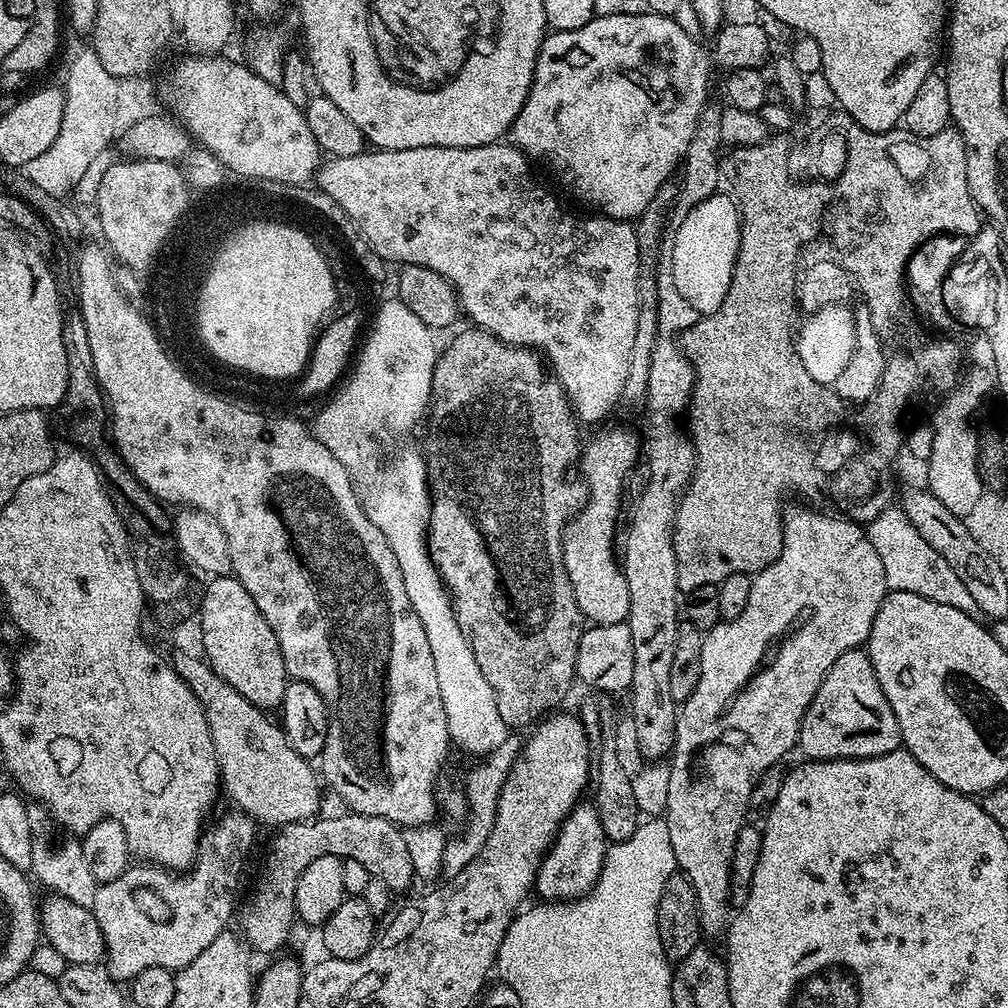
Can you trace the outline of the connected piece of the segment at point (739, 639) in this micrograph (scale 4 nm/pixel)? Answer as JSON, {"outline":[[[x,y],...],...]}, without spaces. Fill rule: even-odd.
{"outline":[[[812,506],[803,507],[792,509],[789,507],[783,513],[782,550],[773,564],[766,566],[761,572],[752,576],[750,598],[746,601],[746,610],[742,610],[742,614],[738,614],[738,618],[716,622],[712,629],[707,629],[704,632],[702,674],[698,678],[698,686],[694,686],[694,694],[690,694],[690,698],[679,705],[676,713],[676,740],[672,743],[670,753],[669,789],[663,815],[670,826],[670,842],[674,846],[676,867],[690,882],[690,886],[694,886],[694,894],[700,911],[700,930],[705,937],[716,936],[719,932],[721,935],[730,923],[728,896],[730,900],[733,895],[732,859],[734,858],[734,846],[740,829],[745,827],[744,815],[749,815],[752,791],[756,789],[758,778],[762,778],[762,774],[766,770],[770,770],[770,766],[781,763],[785,759],[783,756],[791,748],[797,747],[802,718],[806,714],[810,702],[814,702],[814,694],[818,694],[818,686],[822,686],[822,678],[828,673],[830,666],[834,666],[834,662],[838,662],[838,658],[842,658],[842,654],[846,654],[846,650],[854,650],[867,645],[868,635],[874,626],[874,618],[878,614],[878,606],[882,606],[885,596],[890,591],[886,582],[885,567],[882,566],[882,561],[878,558],[873,543],[870,542],[870,538],[867,537],[866,531],[861,525],[840,514],[827,516],[829,514],[827,511],[817,510]]]}

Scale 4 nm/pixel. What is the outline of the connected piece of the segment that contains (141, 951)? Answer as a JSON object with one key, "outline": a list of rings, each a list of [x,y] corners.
{"outline":[[[231,810],[216,825],[209,827],[207,831],[200,837],[200,851],[196,854],[196,863],[191,870],[176,871],[167,868],[161,868],[151,862],[136,862],[127,867],[120,877],[114,878],[113,881],[97,883],[97,893],[94,894],[94,902],[91,906],[94,918],[98,918],[98,922],[102,926],[102,934],[104,935],[104,950],[106,953],[106,967],[109,975],[117,982],[131,982],[136,975],[150,967],[166,967],[171,970],[179,970],[190,966],[190,962],[194,962],[194,958],[198,958],[198,954],[202,954],[202,950],[206,950],[206,946],[210,946],[210,942],[214,942],[214,938],[218,938],[218,934],[222,934],[229,927],[228,919],[233,919],[234,909],[237,907],[236,891],[240,888],[240,875],[244,872],[244,852],[248,852],[252,848],[252,843],[256,840],[256,830],[258,824],[255,820],[241,810]]]}

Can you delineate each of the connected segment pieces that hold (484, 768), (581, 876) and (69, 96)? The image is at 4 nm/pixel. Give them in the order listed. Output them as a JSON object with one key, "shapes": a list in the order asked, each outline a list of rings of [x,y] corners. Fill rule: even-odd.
{"shapes":[[[[510,732],[506,739],[496,746],[495,750],[487,753],[485,758],[481,759],[484,761],[476,765],[467,776],[466,790],[464,790],[468,813],[468,819],[464,824],[466,830],[464,836],[458,837],[455,841],[452,840],[447,850],[444,851],[441,875],[445,879],[449,880],[460,874],[485,846],[486,839],[488,839],[493,830],[498,794],[501,793],[501,788],[505,784],[505,779],[513,762],[516,760],[517,754],[523,748],[523,741],[523,737],[519,733]]],[[[577,806],[564,820],[560,832],[556,835],[556,841],[552,843],[548,853],[544,856],[544,861],[540,864],[540,869],[536,871],[536,883],[534,885],[535,895],[540,895],[539,899],[544,902],[567,902],[570,900],[581,900],[588,895],[588,891],[598,882],[602,874],[604,856],[607,855],[610,841],[603,832],[602,822],[599,821],[599,814],[595,807]]],[[[86,48],[71,62],[66,82],[62,84],[63,118],[58,138],[54,146],[25,165],[24,174],[30,181],[48,194],[61,198],[73,191],[89,163],[115,139],[119,125],[120,87],[119,80],[107,73],[106,66],[93,49]]]]}

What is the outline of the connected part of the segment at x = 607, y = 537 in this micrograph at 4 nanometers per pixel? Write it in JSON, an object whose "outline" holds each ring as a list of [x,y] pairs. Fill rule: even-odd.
{"outline":[[[608,428],[600,432],[592,441],[583,445],[578,461],[578,472],[585,484],[588,485],[588,502],[583,512],[568,521],[568,527],[564,530],[562,542],[562,556],[566,566],[566,574],[570,578],[570,584],[574,590],[574,598],[578,602],[581,614],[585,621],[593,625],[598,624],[623,624],[628,619],[630,610],[630,590],[624,577],[618,552],[612,549],[612,539],[616,536],[616,519],[620,516],[620,495],[624,492],[624,479],[632,467],[637,467],[642,456],[642,444],[628,428]]]}

